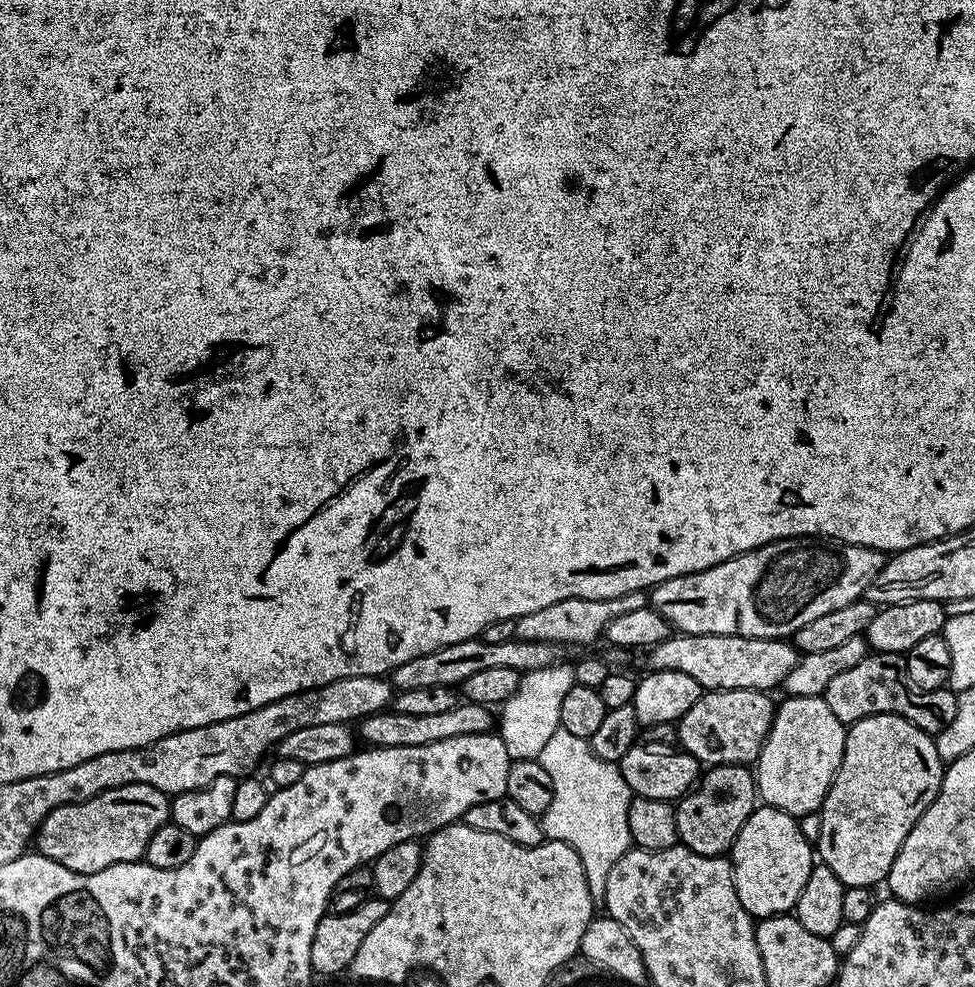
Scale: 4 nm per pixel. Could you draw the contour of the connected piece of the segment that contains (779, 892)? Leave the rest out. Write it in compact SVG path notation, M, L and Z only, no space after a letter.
M757 806L732 844L730 859L738 902L744 909L754 918L783 916L795 909L798 894L802 894L802 886L810 878L814 848L802 834L797 817L777 808Z

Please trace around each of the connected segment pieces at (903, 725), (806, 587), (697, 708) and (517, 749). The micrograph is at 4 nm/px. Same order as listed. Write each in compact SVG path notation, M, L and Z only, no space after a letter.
M871 716L847 729L844 757L819 810L822 830L818 841L819 859L838 874L845 888L872 888L879 880L880 883L887 881L890 866L896 864L898 850L906 842L906 834L920 823L930 802L936 800L944 782L945 767L935 739L901 716Z
M820 538L775 540L749 552L739 553L718 566L670 578L655 585L650 592L650 607L677 633L686 636L722 634L783 640L791 638L814 618L830 614L830 610L839 610L841 606L850 606L850 602L861 599L874 578L878 578L885 559L885 553L857 544L825 542Z
M758 690L705 691L698 698L698 702L694 702L694 706L690 706L690 710L686 710L684 717L678 721L679 747L704 766L718 764L751 765L760 757L760 751L766 742L768 731L772 725L774 715L774 700L772 704L772 698L769 693Z
M557 662L544 669L524 672L518 682L518 690L498 712L498 734L506 746L506 754L512 761L535 760L542 754L542 746L554 738L562 718L562 702L566 693L576 685L572 664Z

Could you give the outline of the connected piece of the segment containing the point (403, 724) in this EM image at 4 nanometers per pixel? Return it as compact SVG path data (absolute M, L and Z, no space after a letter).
M458 702L450 710L438 714L402 714L385 710L370 714L358 721L358 736L368 748L401 748L402 746L426 746L430 742L443 742L445 738L462 738L462 734L486 734L494 728L493 709L467 702Z

